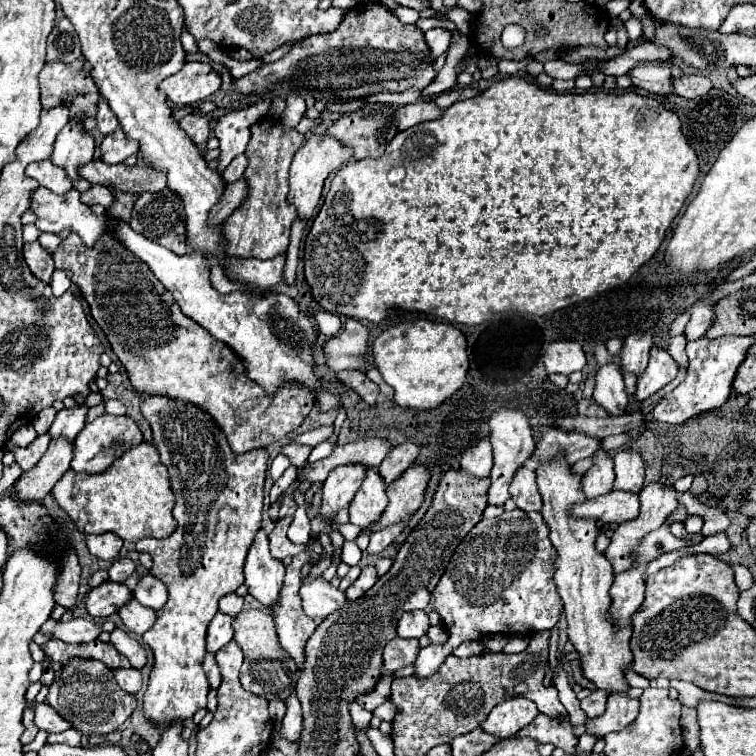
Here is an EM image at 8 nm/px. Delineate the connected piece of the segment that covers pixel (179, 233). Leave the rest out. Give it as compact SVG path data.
M168 187L158 193L142 193L134 205L130 227L144 235L146 239L152 239L154 243L174 251L176 255L186 255L186 215L184 215L184 203L178 193L170 191Z

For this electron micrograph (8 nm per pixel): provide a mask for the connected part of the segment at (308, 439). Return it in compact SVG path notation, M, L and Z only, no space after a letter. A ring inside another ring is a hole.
M328 425L328 427L318 427L314 431L306 431L306 433L298 435L298 437L294 437L292 441L294 443L302 443L302 445L310 445L310 447L316 447L318 443L330 439L332 433L334 433L334 425Z

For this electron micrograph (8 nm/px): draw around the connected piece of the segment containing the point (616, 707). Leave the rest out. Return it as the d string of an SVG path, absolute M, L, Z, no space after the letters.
M610 695L606 715L602 715L602 719L588 719L588 731L598 737L604 737L612 731L620 731L638 717L638 709L638 699L632 699L628 695Z

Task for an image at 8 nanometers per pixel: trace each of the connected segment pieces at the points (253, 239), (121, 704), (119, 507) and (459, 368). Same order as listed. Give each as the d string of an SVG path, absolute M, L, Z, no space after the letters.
M264 117L260 123L254 123L250 127L250 133L252 133L252 139L246 147L248 167L244 171L244 179L246 179L246 185L248 185L248 195L240 203L240 207L222 225L222 237L226 239L226 243L224 243L226 259L230 259L230 257L272 259L276 255L284 255L288 251L288 245L290 245L290 225L296 219L296 207L292 203L288 205L288 201L286 201L286 195L288 195L288 167L292 163L294 153L302 147L306 137L300 135L296 129L284 129L282 123L278 123L272 117Z
M78 659L62 669L62 677L50 685L48 703L84 735L106 735L116 731L136 709L136 697L122 691L108 667L92 659Z
M150 443L132 447L104 473L74 473L68 469L50 493L58 507L72 519L74 527L84 535L110 531L124 541L136 543L144 537L170 537L176 527L172 517L174 493L168 485L166 467L162 467L158 451Z
M425 317L396 321L378 335L372 351L378 371L394 389L394 403L404 409L436 409L466 381L466 339L450 323Z

